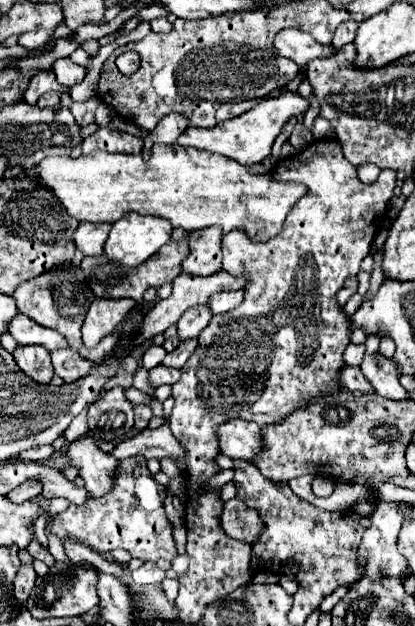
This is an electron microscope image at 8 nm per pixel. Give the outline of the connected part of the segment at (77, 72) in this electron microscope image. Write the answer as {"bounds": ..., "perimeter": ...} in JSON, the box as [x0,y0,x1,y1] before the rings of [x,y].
{"bounds":[52,57,86,87],"perimeter":[[[68,57],[58,59],[58,61],[54,63],[52,71],[54,71],[58,83],[64,85],[64,87],[74,87],[74,85],[82,83],[82,79],[84,79],[84,75],[86,75],[86,69],[84,69],[82,65],[72,63]]]}

